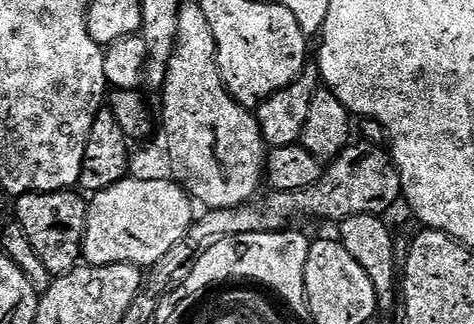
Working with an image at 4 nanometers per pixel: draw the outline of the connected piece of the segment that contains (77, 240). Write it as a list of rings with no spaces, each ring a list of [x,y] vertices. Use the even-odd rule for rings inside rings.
[[[77,191],[64,192],[29,192],[17,197],[18,216],[16,223],[28,234],[32,246],[36,246],[36,254],[40,254],[40,262],[48,266],[51,277],[66,276],[74,268],[79,267],[82,260],[82,239],[86,233],[86,210],[88,200]]]

